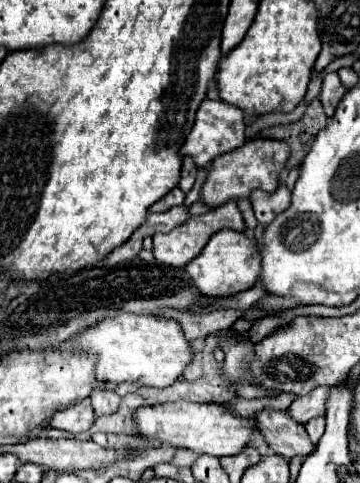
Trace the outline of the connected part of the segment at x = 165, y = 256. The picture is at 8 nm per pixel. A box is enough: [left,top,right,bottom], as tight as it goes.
[153,201,245,267]

